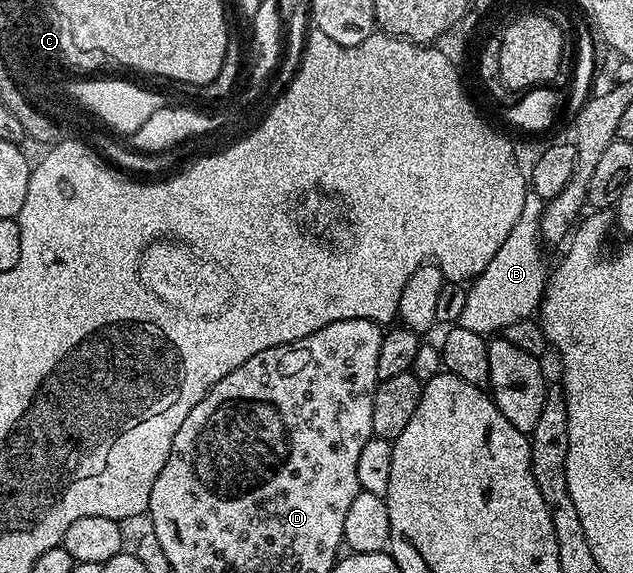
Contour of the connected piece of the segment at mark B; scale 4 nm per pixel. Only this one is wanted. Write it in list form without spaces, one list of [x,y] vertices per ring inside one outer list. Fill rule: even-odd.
[[[528,193],[525,208],[513,232],[505,236],[505,244],[497,248],[497,256],[485,264],[485,268],[467,286],[465,309],[461,311],[458,325],[484,336],[495,336],[504,332],[511,324],[530,319],[543,301],[543,289],[547,287],[549,266],[543,263],[544,243],[539,237],[539,221],[545,205],[544,199]]]

